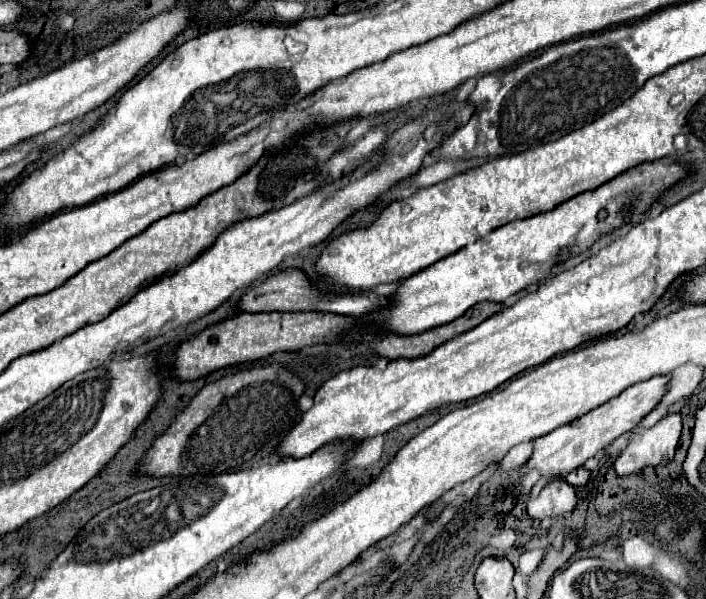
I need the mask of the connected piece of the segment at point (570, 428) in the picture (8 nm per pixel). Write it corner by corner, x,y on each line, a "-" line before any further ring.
654,376
646,382
638,382
630,388
626,388
620,396
604,402
602,406
574,418
572,422
552,430
550,434
544,434
544,436
532,440
534,452
524,468
538,470
542,478
554,480
554,478
560,478
560,476
572,472
574,468
584,466
584,462
588,458
606,450
606,446
612,444
624,432
630,432
660,402
660,398
666,394
666,382
668,382
668,376

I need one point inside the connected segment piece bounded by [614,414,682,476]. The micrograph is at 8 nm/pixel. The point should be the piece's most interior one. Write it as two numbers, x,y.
655,447

